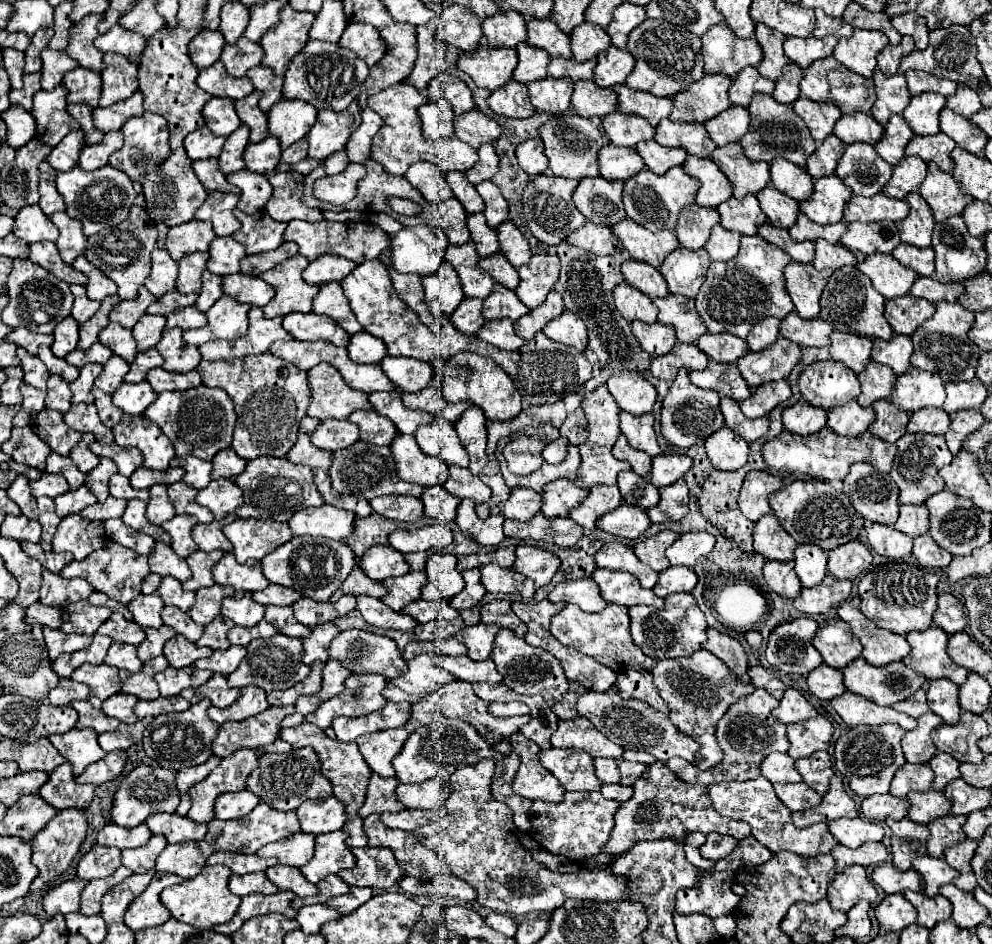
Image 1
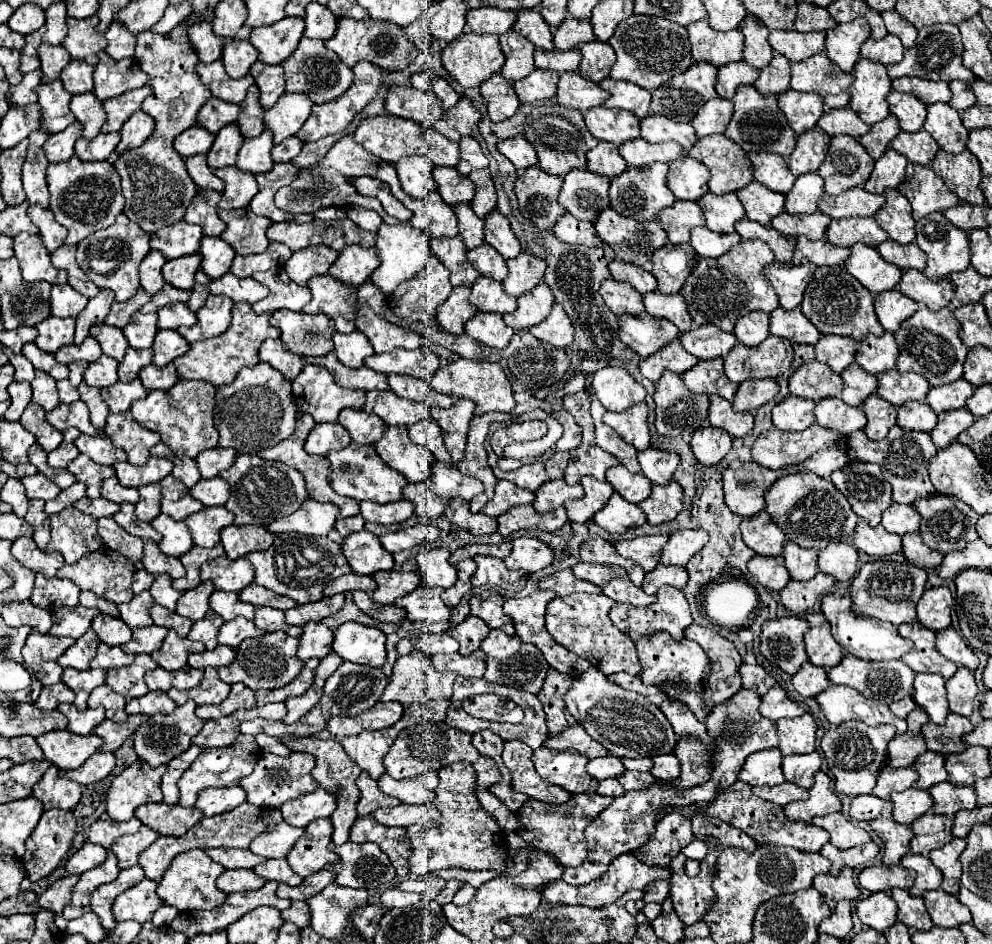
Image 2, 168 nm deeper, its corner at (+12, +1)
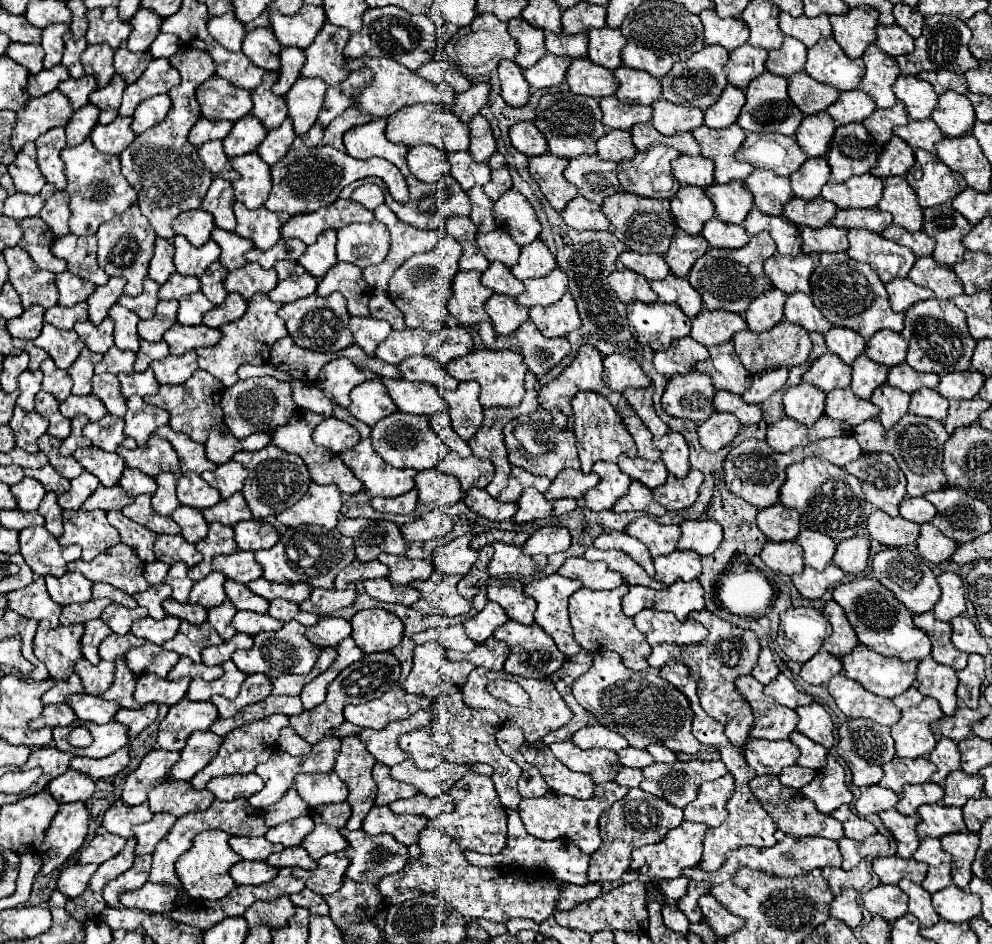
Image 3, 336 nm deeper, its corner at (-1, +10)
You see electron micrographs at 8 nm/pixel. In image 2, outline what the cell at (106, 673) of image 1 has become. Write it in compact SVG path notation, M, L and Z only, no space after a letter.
M64 669L62 681L76 693L76 701L74 705L78 709L86 709L86 701L90 697L90 693L98 687L104 685L106 681L106 671L102 669L86 669L86 671L78 671L78 669Z

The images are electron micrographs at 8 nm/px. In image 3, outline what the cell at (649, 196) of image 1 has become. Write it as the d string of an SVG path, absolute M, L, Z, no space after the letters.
M651 144L645 152L637 152L633 160L619 162L617 178L625 192L671 200L671 196L679 190L679 182L671 174L671 162L677 156L679 152L669 146Z

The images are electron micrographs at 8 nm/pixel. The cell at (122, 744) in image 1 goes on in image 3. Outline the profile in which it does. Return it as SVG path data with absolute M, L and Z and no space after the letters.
M145 704L139 710L119 710L115 714L115 720L123 726L129 728L129 738L135 738L139 732L143 732L159 714L159 706L157 704Z

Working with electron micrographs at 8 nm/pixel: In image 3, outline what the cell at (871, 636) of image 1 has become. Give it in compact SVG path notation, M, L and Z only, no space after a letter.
M855 578L835 588L833 600L845 610L859 642L877 654L899 660L923 660L929 656L931 642L927 634L913 624L913 614L881 582L873 578Z

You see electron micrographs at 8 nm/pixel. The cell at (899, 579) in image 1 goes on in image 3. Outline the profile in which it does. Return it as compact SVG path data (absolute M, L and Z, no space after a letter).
M885 548L883 552L875 554L873 558L873 574L875 578L889 588L895 598L899 602L903 602L903 606L907 610L911 610L913 614L923 614L933 610L935 602L939 600L939 584L937 584L937 576L933 574L933 570L929 568L927 562L923 562L921 556L917 556L915 552L911 552L909 548Z

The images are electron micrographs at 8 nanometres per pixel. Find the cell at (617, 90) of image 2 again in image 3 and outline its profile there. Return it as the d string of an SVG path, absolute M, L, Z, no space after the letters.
M625 66L613 70L613 74L619 82L619 90L615 92L615 96L621 102L651 106L655 100L661 98L661 82L651 74Z

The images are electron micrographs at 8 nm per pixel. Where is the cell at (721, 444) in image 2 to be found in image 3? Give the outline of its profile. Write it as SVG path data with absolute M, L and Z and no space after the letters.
M715 412L711 418L699 424L699 444L709 452L717 452L733 442L733 438L739 434L739 428L741 424L733 414Z

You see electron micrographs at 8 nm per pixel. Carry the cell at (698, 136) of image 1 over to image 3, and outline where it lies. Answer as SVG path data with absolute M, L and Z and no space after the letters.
M667 100L653 102L651 124L663 132L663 136L673 136L675 132L689 132L703 126L703 112L699 108L677 106Z

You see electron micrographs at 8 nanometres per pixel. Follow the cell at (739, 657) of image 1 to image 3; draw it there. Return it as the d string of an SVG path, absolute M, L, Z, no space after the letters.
M709 610L691 612L690 617L701 622L709 630L709 636L701 644L689 646L689 648L679 648L673 644L653 646L653 652L647 658L647 662L649 662L649 666L655 666L655 668L661 668L667 660L679 660L679 662L687 664L689 676L697 682L697 694L699 694L703 710L711 718L715 718L717 722L721 722L725 726L725 734L733 744L743 746L743 742L747 740L747 734L751 730L751 724L753 724L753 714L751 714L751 708L745 702L745 698L739 696L739 692L735 688L735 678L753 672L753 668L757 664L757 656L759 656L757 636L751 630L737 628L737 626L717 618Z

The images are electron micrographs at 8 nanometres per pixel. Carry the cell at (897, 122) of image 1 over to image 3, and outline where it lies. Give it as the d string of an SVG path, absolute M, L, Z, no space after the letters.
M897 102L893 108L875 110L871 114L871 118L863 120L863 126L873 136L873 140L881 146L881 144L887 144L887 140L893 136L893 128L903 126L907 122L909 122L907 110L905 110L903 102Z

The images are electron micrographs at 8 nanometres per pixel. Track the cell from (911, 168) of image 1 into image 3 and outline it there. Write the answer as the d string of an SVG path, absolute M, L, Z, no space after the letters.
M893 136L877 160L877 166L871 168L871 174L885 180L889 176L905 176L913 164L913 150L899 136Z

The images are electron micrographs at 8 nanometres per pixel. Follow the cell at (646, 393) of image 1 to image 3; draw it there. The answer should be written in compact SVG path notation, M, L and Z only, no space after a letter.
M621 354L605 356L603 368L607 372L605 382L615 392L623 392L627 388L645 388L651 384L651 378L641 370L641 366L633 358Z

